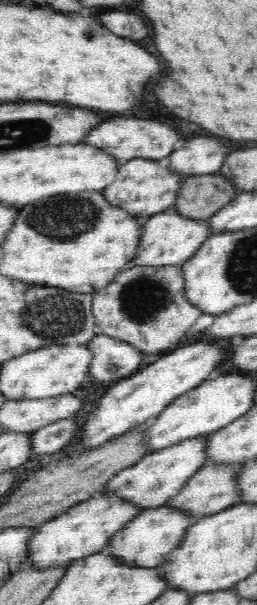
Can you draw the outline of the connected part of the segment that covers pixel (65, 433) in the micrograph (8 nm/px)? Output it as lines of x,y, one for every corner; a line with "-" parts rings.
73,418
62,419
29,434
29,448
33,455
63,453
69,446
76,427

